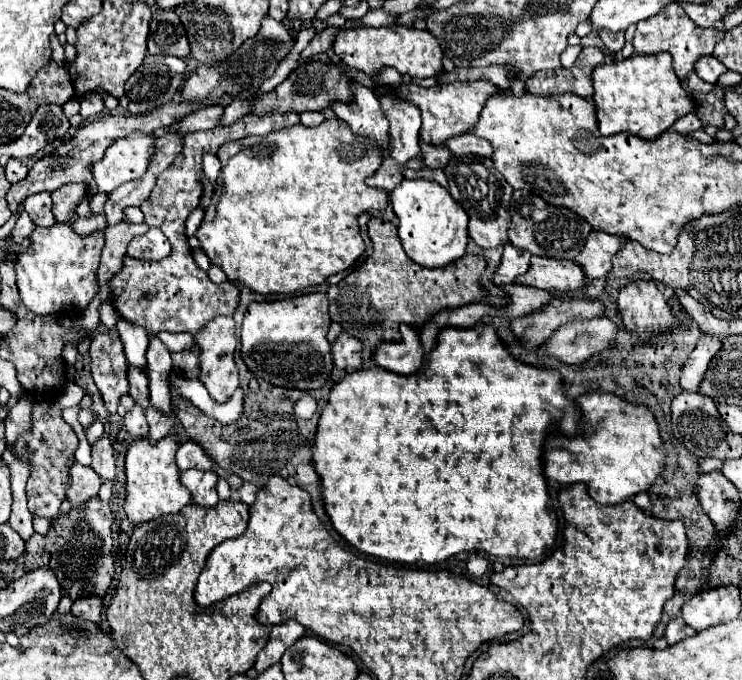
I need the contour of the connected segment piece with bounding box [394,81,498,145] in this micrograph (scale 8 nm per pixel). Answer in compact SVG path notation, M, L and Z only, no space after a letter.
M474 81L474 83L448 83L448 85L434 85L434 87L420 87L414 83L400 83L396 85L394 95L402 101L414 103L420 113L422 113L422 129L420 129L420 137L426 139L426 143L434 143L434 145L442 145L446 139L466 133L470 131L478 117L482 107L486 105L488 97L498 93L498 89L490 87L488 81Z

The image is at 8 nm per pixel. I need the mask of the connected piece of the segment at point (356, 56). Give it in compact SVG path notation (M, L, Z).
M356 27L342 29L332 43L334 53L346 67L362 71L366 75L378 75L384 67L394 67L402 75L410 77L434 77L442 69L442 49L430 31L414 27Z

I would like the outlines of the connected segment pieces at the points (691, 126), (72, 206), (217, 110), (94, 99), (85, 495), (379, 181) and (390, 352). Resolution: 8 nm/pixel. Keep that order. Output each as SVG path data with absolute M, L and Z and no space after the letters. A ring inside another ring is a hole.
M690 113L690 115L684 115L682 119L678 119L678 123L674 123L672 129L686 135L686 133L692 133L696 129L702 129L702 121L694 113Z
M84 183L62 185L52 193L52 213L56 223L68 223L76 215L76 207L84 197Z
M206 107L200 109L196 113L190 113L182 119L182 123L178 123L178 131L182 131L182 135L194 133L194 131L206 131L206 129L214 129L218 125L218 117L222 115L222 107Z
M94 93L94 95L86 95L86 97L82 97L82 109L80 109L80 115L82 117L94 117L94 115L98 115L102 109L104 109L104 101L102 101L102 97L98 95L98 93Z
M74 463L70 469L70 487L66 491L66 497L72 505L82 505L86 499L96 497L100 489L100 479L94 473L92 467L84 467L80 463Z
M388 157L388 159L382 161L380 169L374 171L374 175L370 175L370 177L366 179L366 185L390 193L390 191L392 191L392 189L402 181L402 179L404 179L402 173L400 173L400 169L402 169L402 165Z
M406 324L400 325L402 340L400 343L380 343L374 353L376 365L394 371L398 375L416 373L422 367L424 351L420 345L420 330Z

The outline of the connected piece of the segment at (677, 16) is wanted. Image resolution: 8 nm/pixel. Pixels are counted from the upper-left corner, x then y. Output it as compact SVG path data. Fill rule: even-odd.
M670 3L670 7L666 7L666 11L662 11L662 15L654 15L654 19L646 19L646 21L638 23L632 45L634 45L636 53L646 53L646 55L668 51L674 57L674 71L676 71L678 79L686 81L690 71L694 71L696 61L700 57L710 55L714 51L714 45L722 39L722 35L724 35L724 31L718 31L712 27L710 29L698 27L678 3Z

